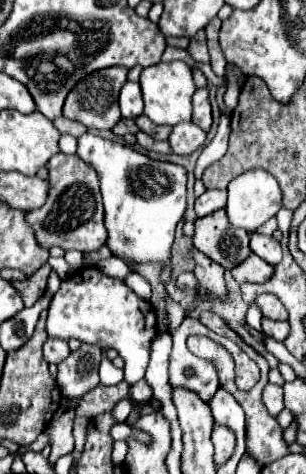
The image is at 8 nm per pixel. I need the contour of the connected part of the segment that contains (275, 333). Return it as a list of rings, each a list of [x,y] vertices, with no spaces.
[[[265,317],[261,319],[261,329],[263,329],[265,335],[269,335],[273,339],[279,339],[279,341],[287,339],[287,335],[289,335],[289,323],[271,321],[271,319],[265,319]]]

